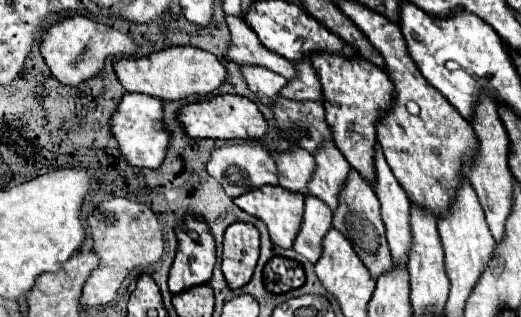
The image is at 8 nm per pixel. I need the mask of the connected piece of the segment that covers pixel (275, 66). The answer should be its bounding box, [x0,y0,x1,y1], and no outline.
[225,16,297,80]

